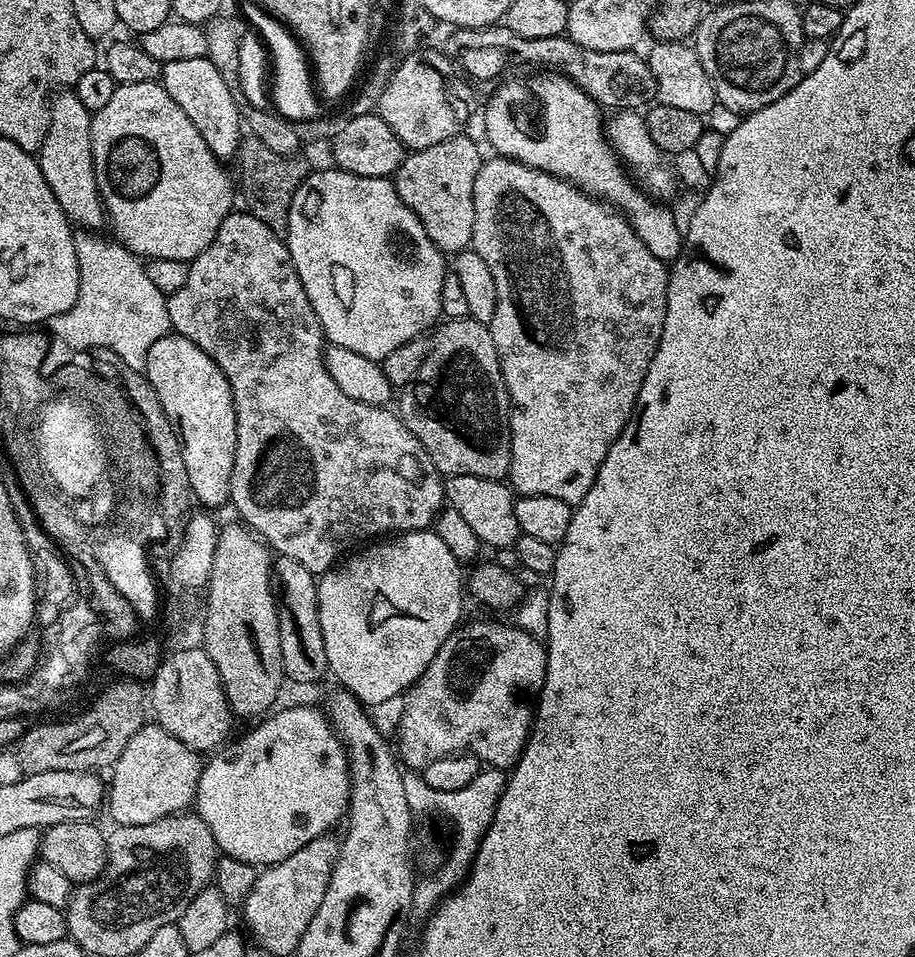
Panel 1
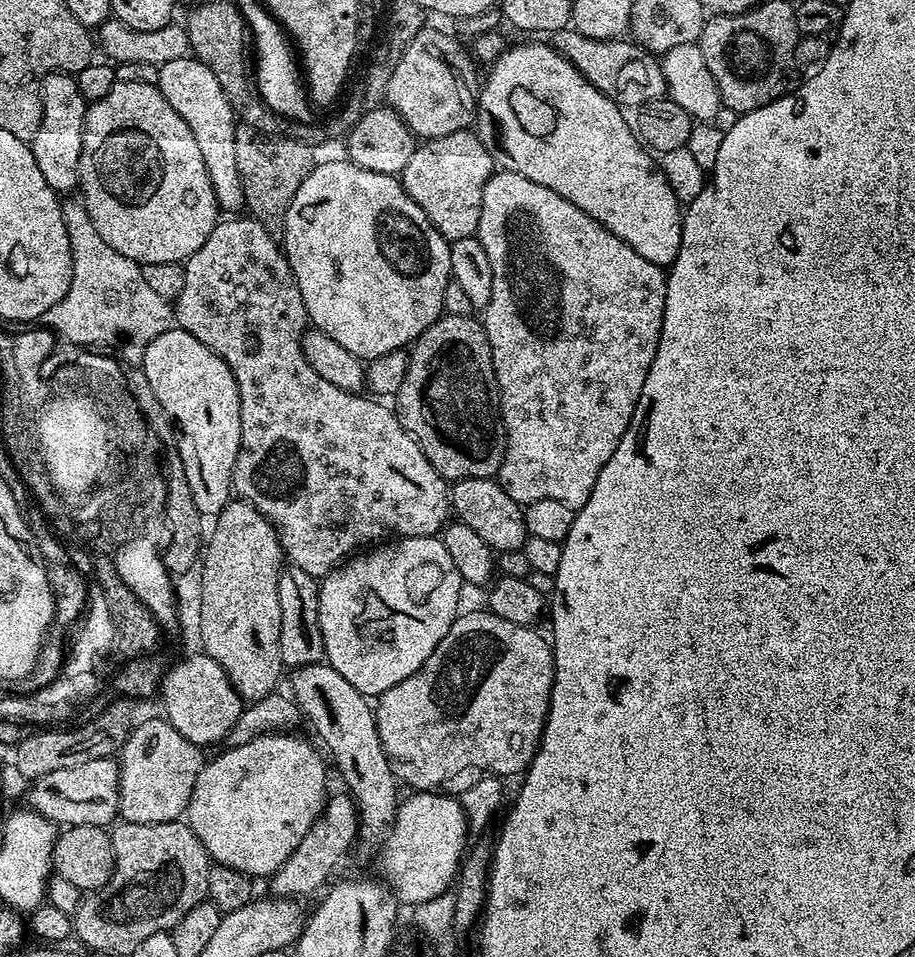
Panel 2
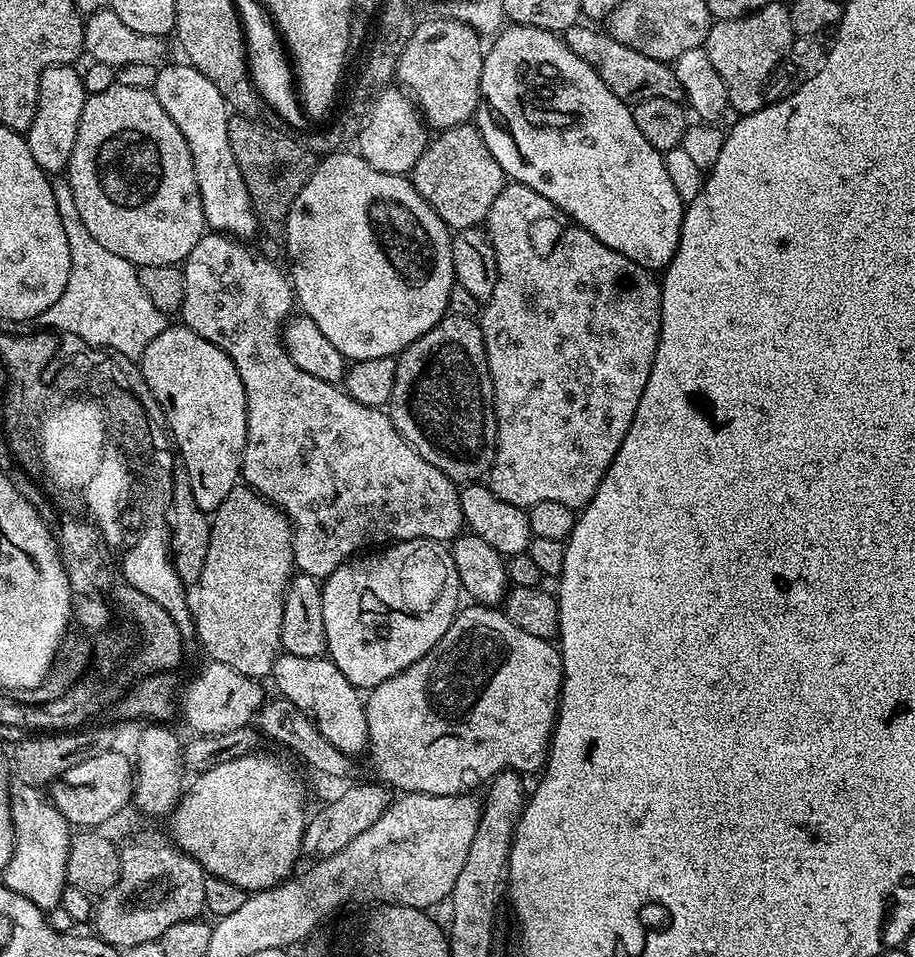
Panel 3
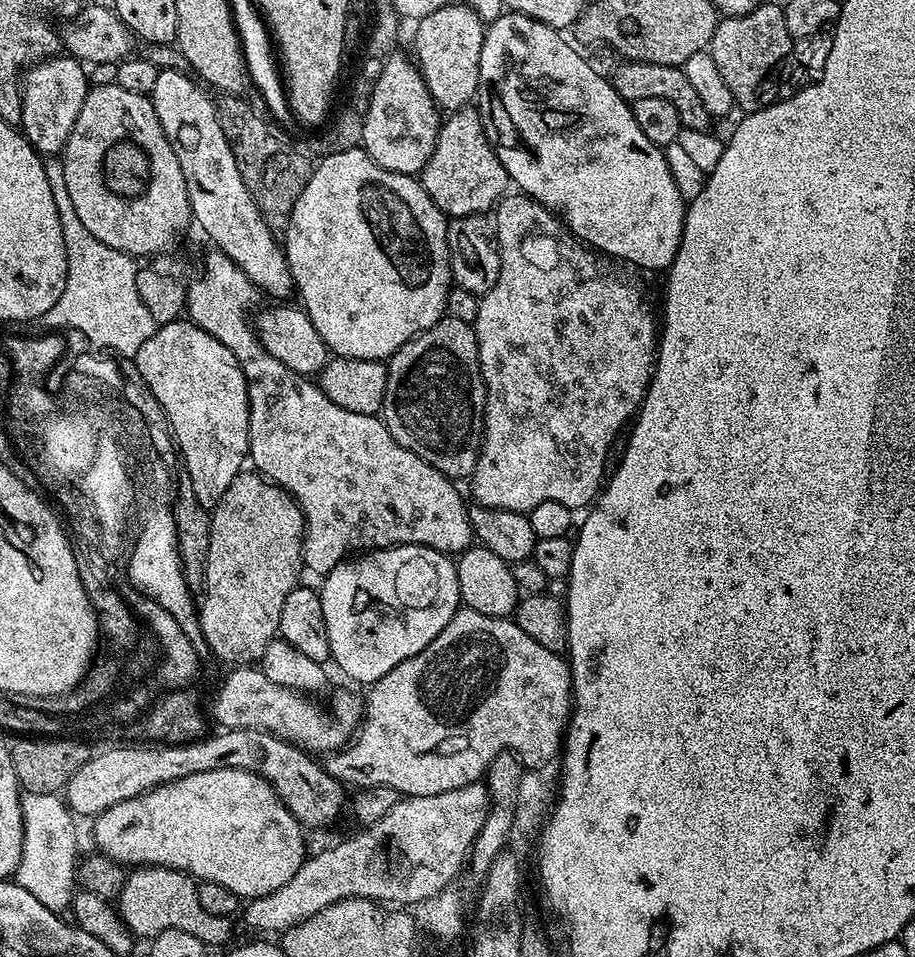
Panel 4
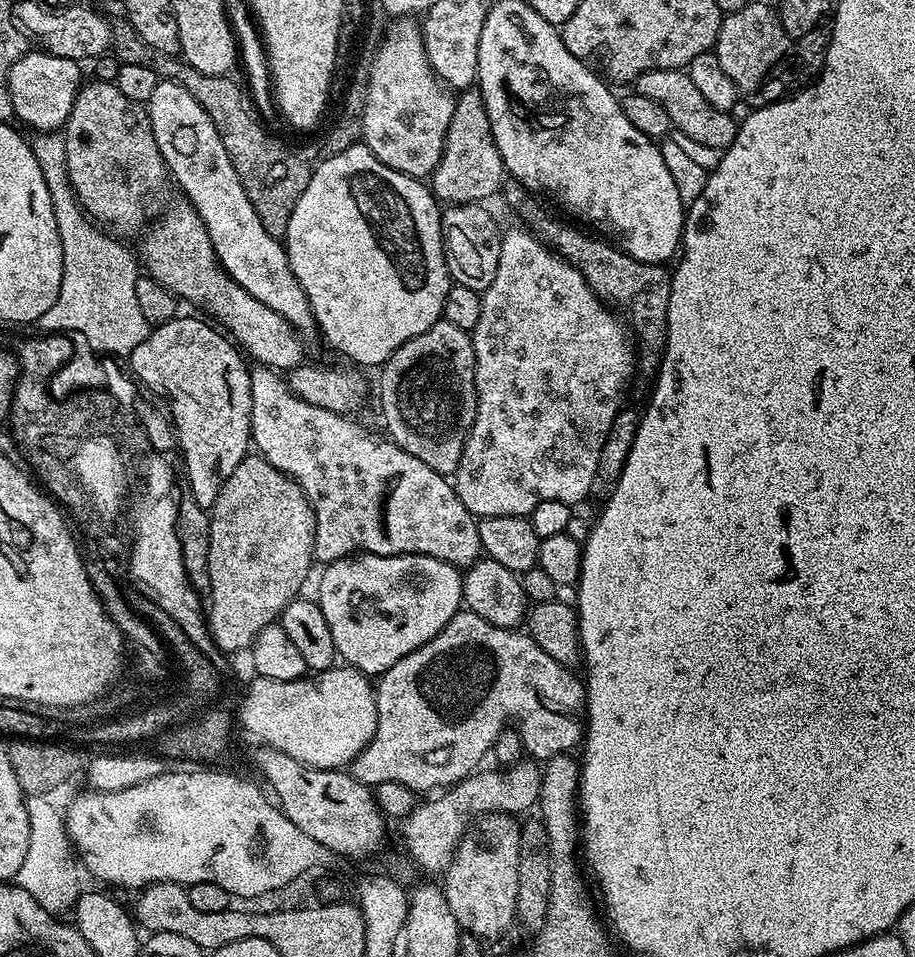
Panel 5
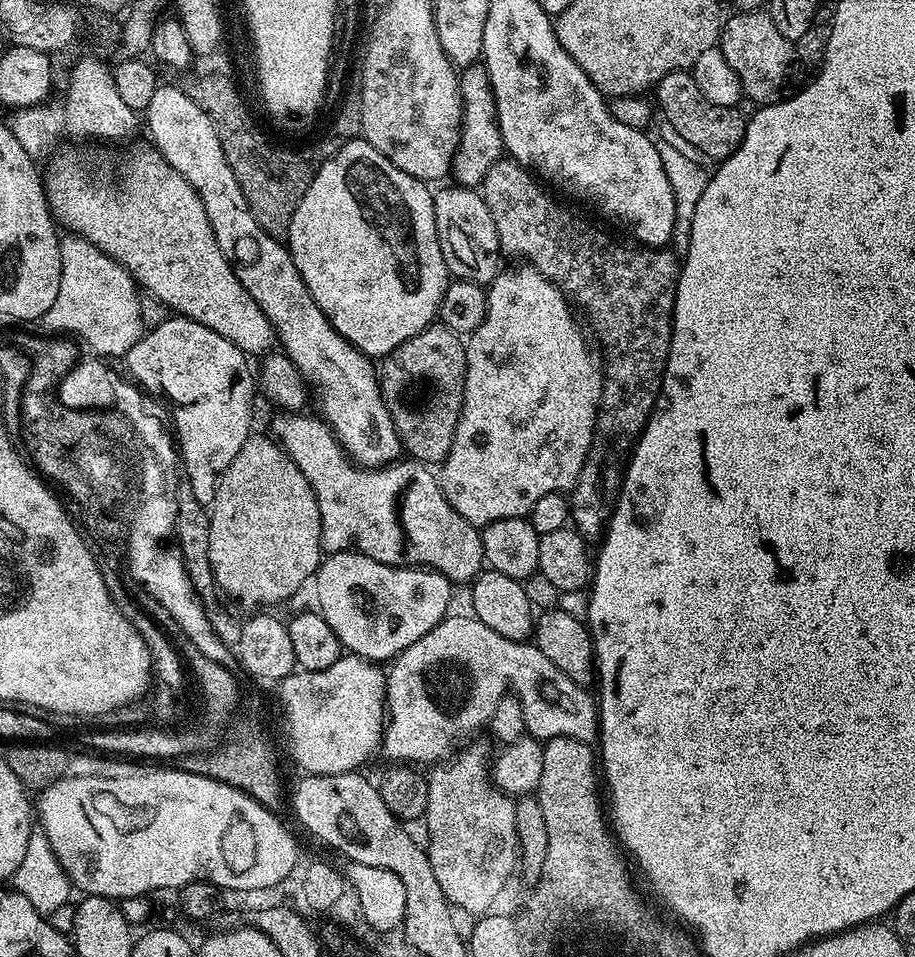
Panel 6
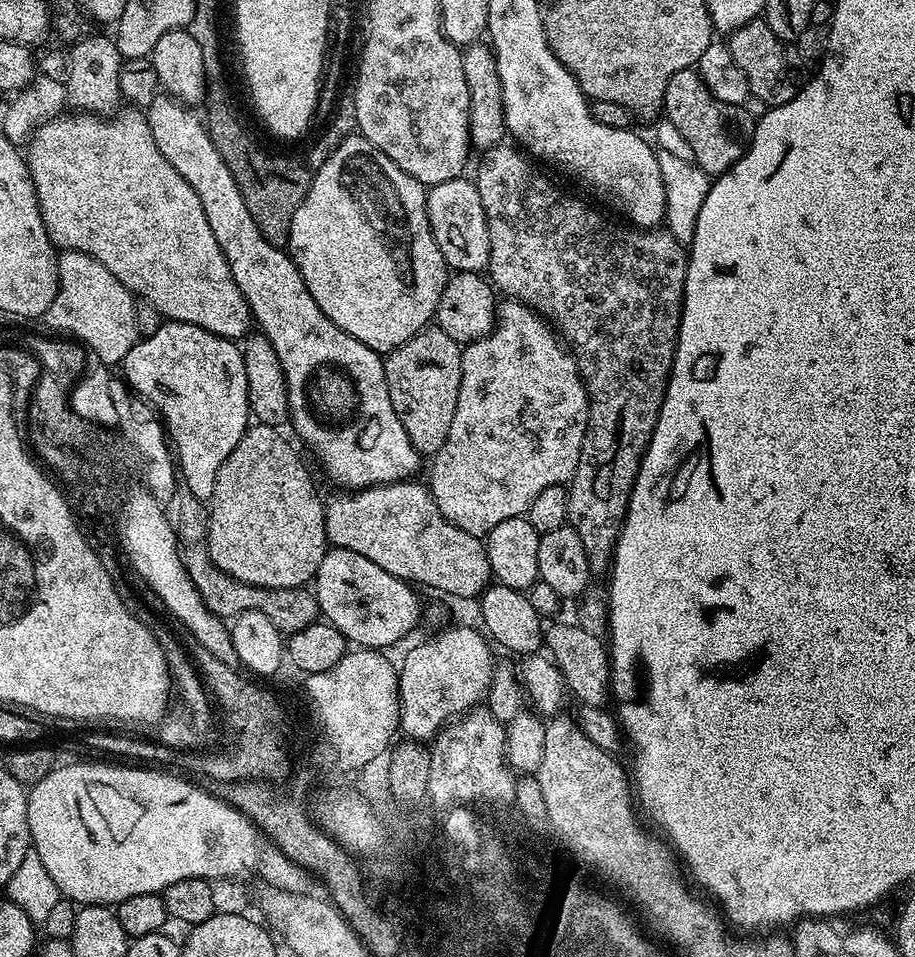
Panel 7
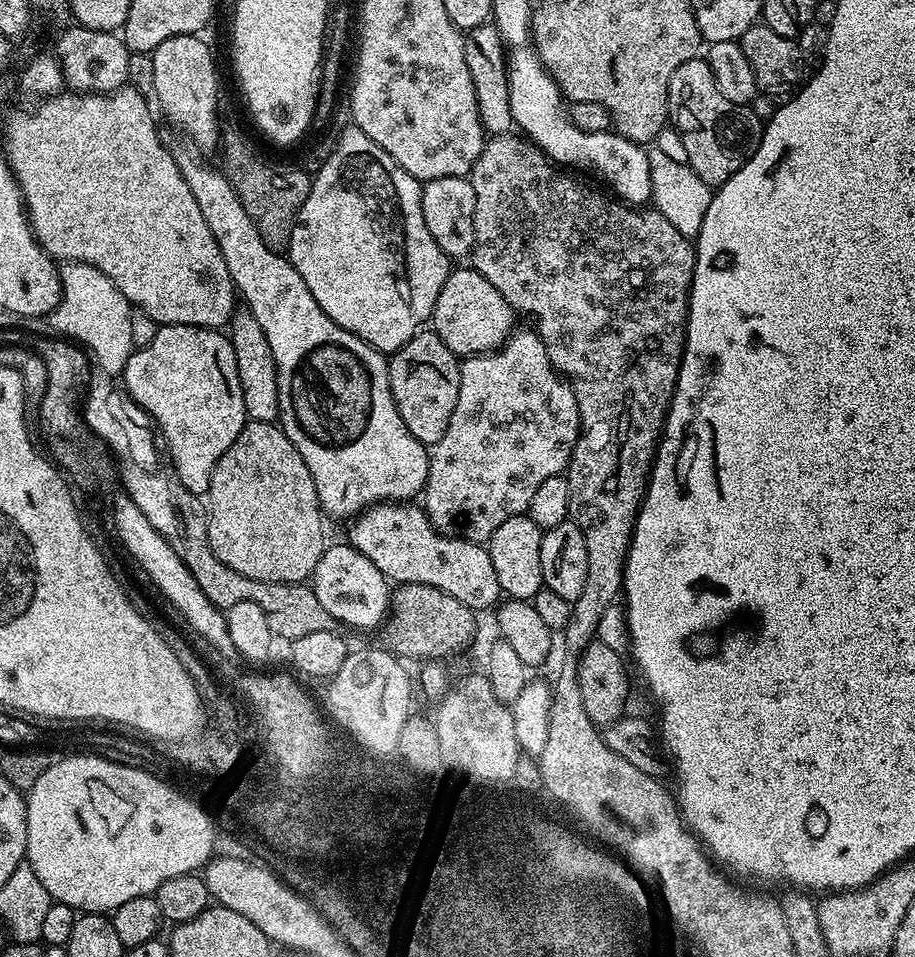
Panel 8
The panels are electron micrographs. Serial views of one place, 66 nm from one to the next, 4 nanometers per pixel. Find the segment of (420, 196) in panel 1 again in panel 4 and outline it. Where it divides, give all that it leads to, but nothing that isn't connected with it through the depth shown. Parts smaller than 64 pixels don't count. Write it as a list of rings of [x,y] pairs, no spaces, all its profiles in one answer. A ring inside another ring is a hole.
[[[472,106],[459,108],[441,123],[434,154],[418,179],[448,218],[491,213],[510,188],[506,170],[488,141],[484,117]]]

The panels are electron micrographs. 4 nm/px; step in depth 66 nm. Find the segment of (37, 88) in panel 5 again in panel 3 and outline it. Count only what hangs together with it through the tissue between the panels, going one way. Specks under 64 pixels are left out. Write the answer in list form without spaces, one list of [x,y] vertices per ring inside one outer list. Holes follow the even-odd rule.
[[[73,65],[48,67],[39,78],[39,102],[26,139],[30,154],[34,154],[34,162],[49,174],[63,173],[67,169],[74,150],[74,138],[78,138],[78,122],[82,118],[82,106],[87,100],[88,90],[85,90],[77,70]]]

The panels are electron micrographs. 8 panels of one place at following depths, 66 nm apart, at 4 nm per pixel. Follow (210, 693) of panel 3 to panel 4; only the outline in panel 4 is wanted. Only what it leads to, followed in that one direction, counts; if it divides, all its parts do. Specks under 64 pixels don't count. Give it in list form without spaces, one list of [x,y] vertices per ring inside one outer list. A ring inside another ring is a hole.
[[[236,666],[229,672],[232,673],[221,682],[212,700],[212,712],[221,729],[261,728],[284,737],[297,749],[309,754],[327,754],[343,749],[361,723],[362,700],[352,692],[340,692],[333,698],[331,716],[305,693],[278,686],[278,682],[270,682],[259,667]]]

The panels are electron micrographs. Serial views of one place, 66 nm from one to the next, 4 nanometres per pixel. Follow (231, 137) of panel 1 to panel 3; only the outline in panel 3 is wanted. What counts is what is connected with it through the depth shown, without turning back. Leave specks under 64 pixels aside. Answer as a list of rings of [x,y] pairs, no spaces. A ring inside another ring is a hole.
[[[187,62],[167,64],[157,71],[154,91],[166,114],[170,114],[178,130],[182,130],[186,146],[190,146],[205,225],[211,231],[223,232],[226,236],[249,238],[258,232],[258,225],[246,182],[242,182],[242,170],[238,170],[234,150],[230,150],[228,104],[206,74],[200,73],[194,65]]]

